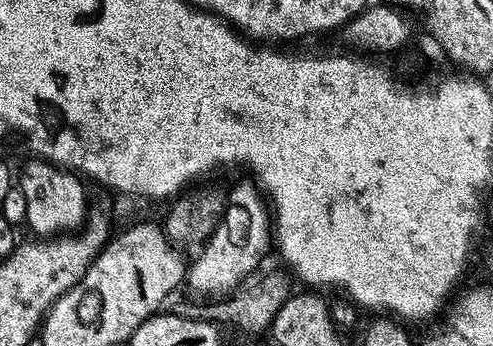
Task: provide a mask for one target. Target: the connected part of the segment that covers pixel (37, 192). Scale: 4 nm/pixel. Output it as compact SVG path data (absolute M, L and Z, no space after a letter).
M27 159L22 170L19 169L16 184L27 201L27 227L33 229L37 237L55 237L77 231L85 225L89 215L88 196L79 175L63 170L42 159Z

